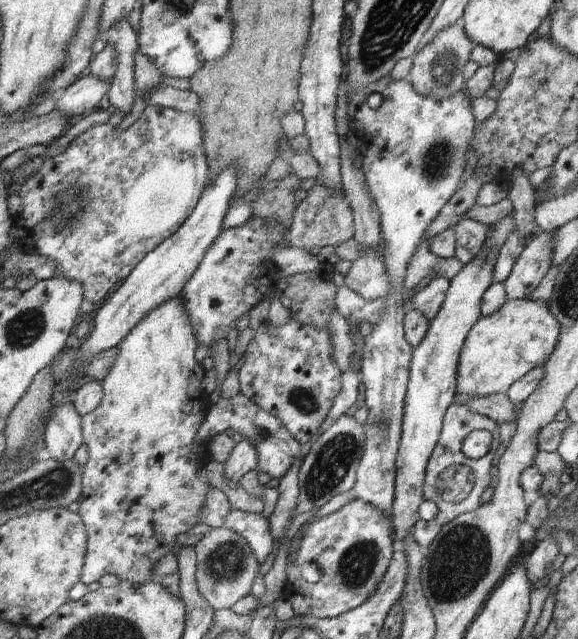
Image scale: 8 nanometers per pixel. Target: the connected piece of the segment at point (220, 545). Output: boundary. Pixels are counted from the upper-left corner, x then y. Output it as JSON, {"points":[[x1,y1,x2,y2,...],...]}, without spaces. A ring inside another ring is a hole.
{"points":[[225,527,213,528,193,546,196,551,195,585,211,609,230,609,239,599,249,595,260,564,241,535]]}

